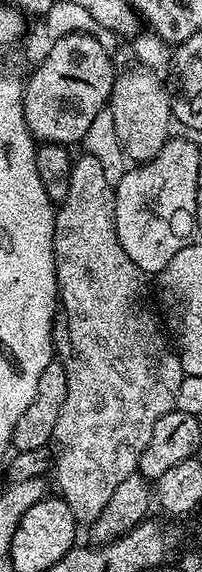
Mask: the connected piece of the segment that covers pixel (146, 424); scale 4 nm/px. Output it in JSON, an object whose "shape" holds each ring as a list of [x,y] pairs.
{"shape":[[[88,154],[80,155],[76,155],[72,159],[69,194],[65,194],[65,198],[58,201],[55,213],[55,277],[59,294],[53,329],[53,352],[59,363],[65,366],[65,382],[69,382],[69,394],[65,394],[61,415],[57,417],[57,426],[53,437],[53,473],[55,472],[55,480],[59,483],[60,490],[63,491],[60,492],[61,499],[67,503],[69,510],[73,510],[76,521],[80,525],[89,526],[101,514],[101,510],[105,510],[109,498],[113,498],[113,490],[117,490],[117,486],[121,486],[121,482],[125,482],[125,478],[129,478],[137,471],[141,450],[145,450],[145,446],[149,446],[149,437],[153,434],[153,426],[157,426],[157,422],[161,422],[161,418],[165,418],[165,414],[175,411],[177,389],[181,387],[184,372],[179,361],[178,351],[169,343],[156,309],[155,312],[151,309],[151,300],[147,297],[148,277],[135,265],[133,258],[129,258],[129,254],[125,254],[125,250],[121,250],[121,242],[117,238],[117,226],[115,225],[115,189],[105,178],[104,169],[97,162],[97,158]]]}

